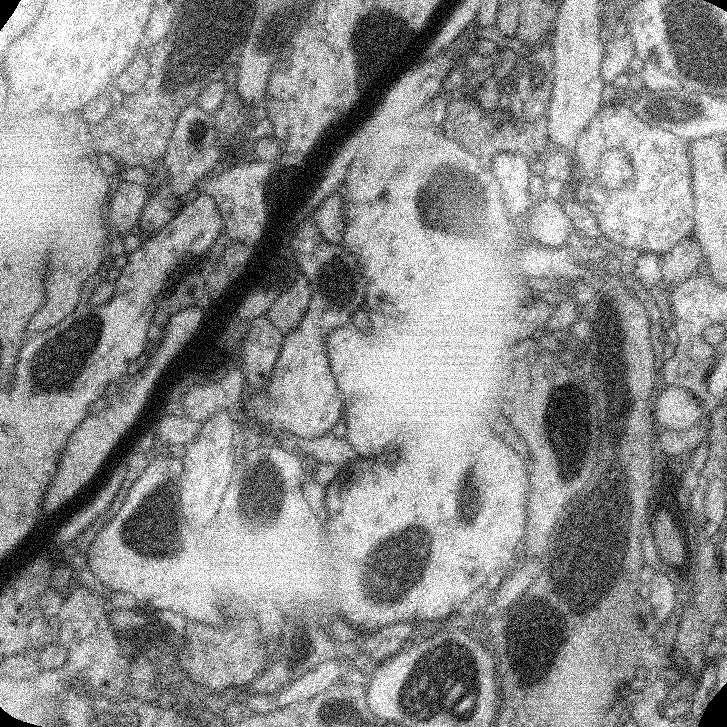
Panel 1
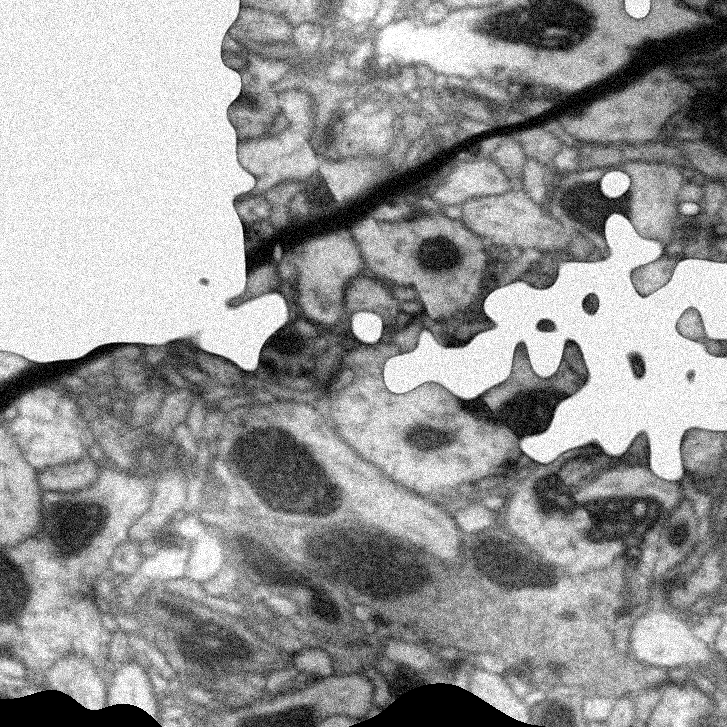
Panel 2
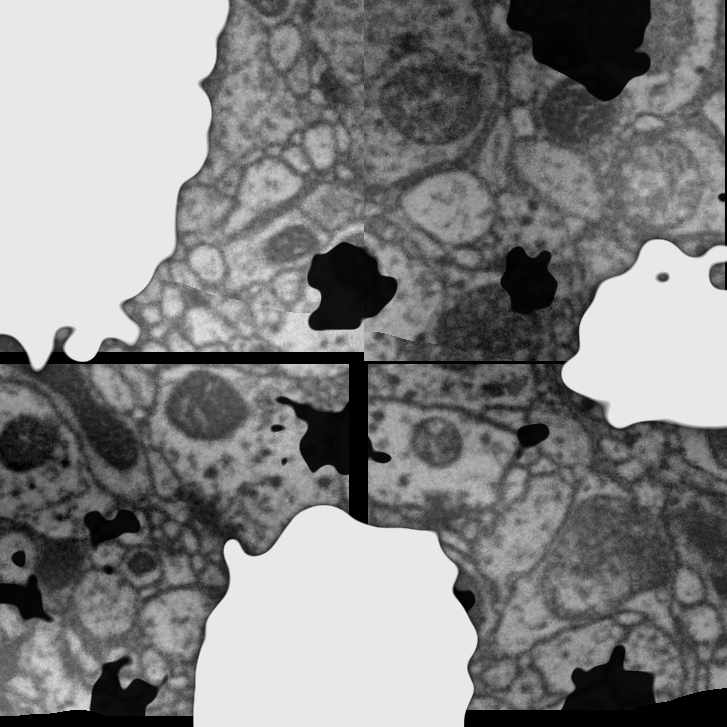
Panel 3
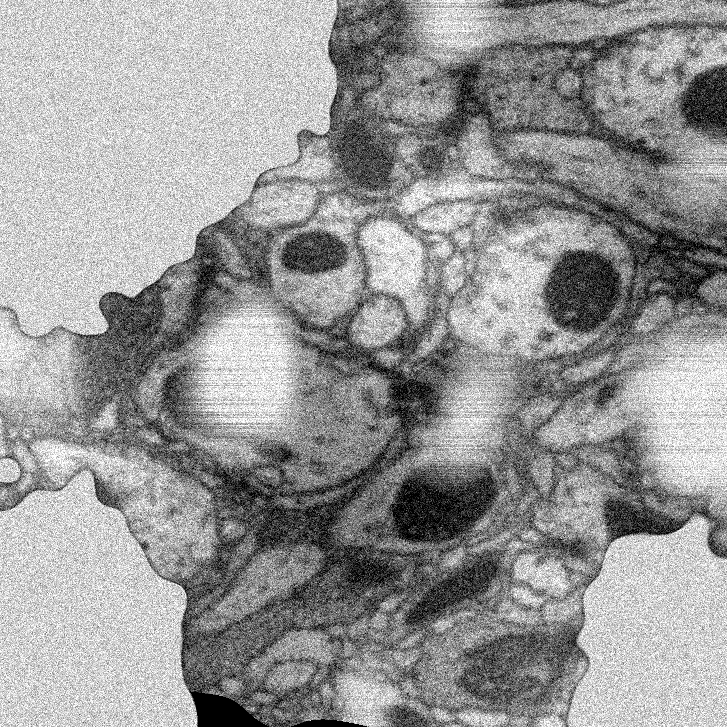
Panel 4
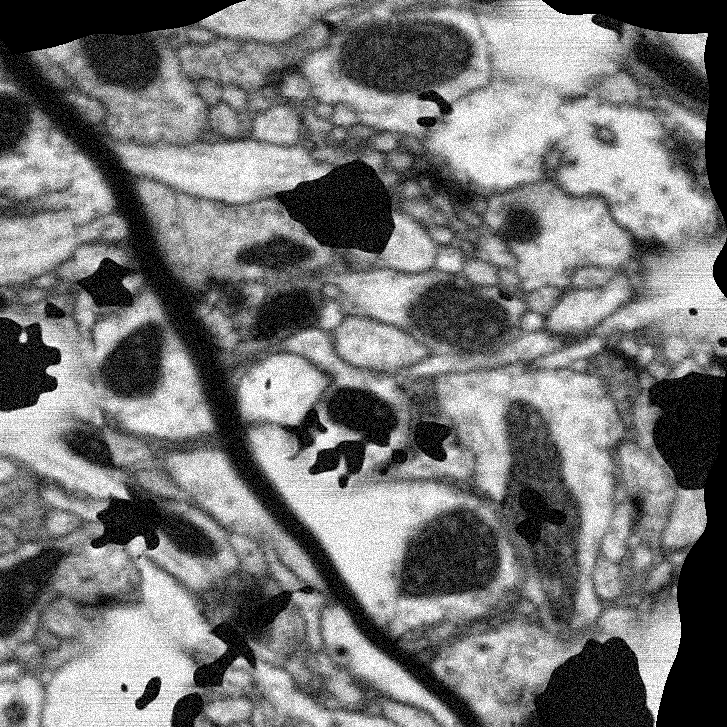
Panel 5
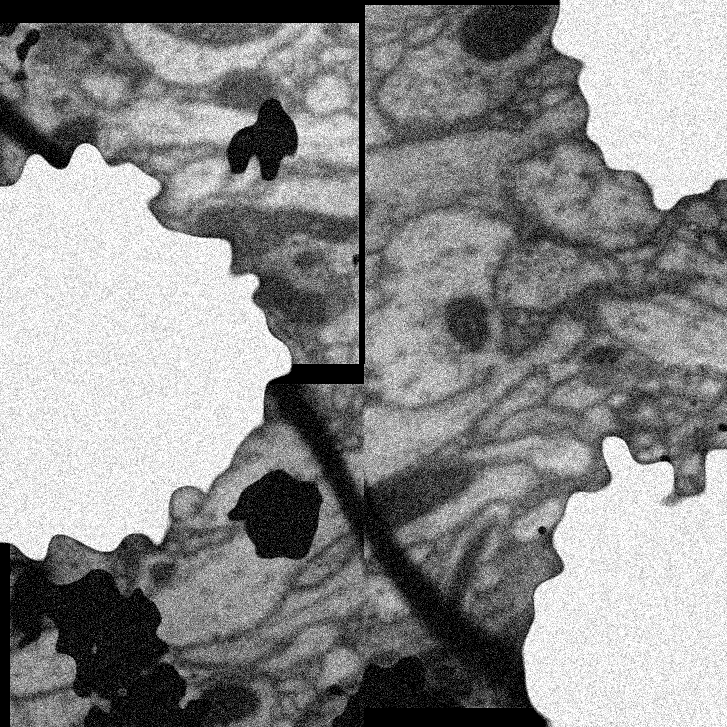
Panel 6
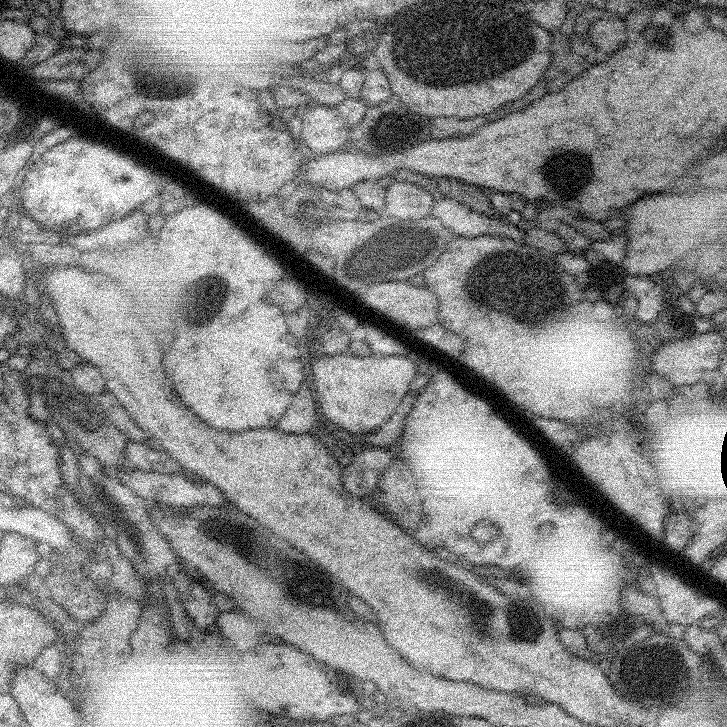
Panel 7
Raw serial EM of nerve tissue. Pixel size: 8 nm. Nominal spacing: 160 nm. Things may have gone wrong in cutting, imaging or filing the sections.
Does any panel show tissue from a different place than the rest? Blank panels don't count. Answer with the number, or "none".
3

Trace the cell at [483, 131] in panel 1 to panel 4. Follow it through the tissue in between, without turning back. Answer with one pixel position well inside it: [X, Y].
[659, 267]

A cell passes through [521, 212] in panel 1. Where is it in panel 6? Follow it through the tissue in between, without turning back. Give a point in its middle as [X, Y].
[563, 366]

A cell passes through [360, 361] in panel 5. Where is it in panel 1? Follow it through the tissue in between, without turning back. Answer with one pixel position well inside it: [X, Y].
[208, 464]

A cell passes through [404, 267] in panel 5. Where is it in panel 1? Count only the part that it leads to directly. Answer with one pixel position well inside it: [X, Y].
[173, 429]

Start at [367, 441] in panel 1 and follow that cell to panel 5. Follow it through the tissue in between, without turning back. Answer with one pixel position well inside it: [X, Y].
[261, 452]

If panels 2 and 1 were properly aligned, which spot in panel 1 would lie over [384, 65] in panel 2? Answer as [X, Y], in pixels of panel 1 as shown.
[167, 263]

